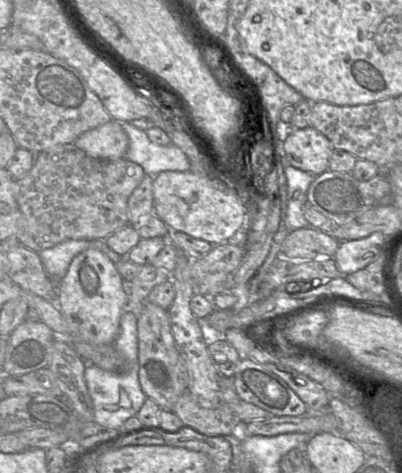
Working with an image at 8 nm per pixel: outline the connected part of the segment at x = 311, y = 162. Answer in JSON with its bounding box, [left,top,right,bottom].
[283,127,334,176]

